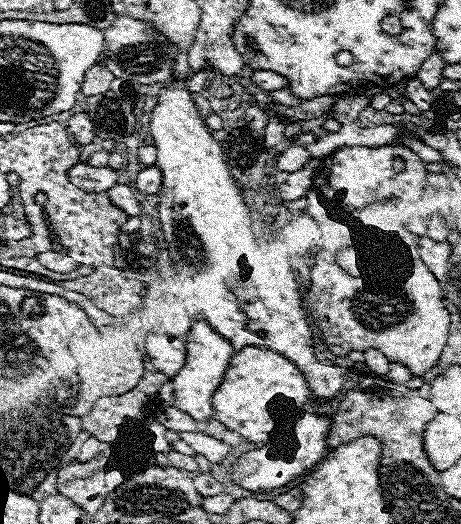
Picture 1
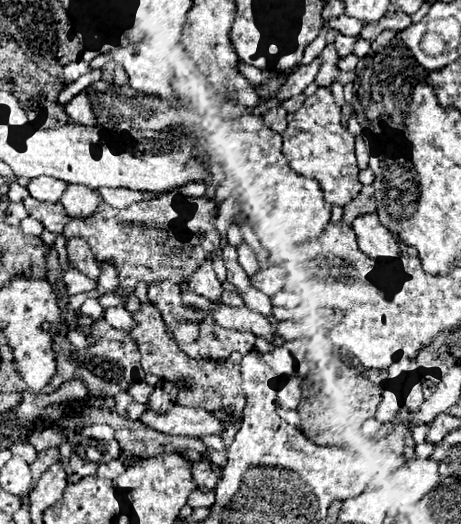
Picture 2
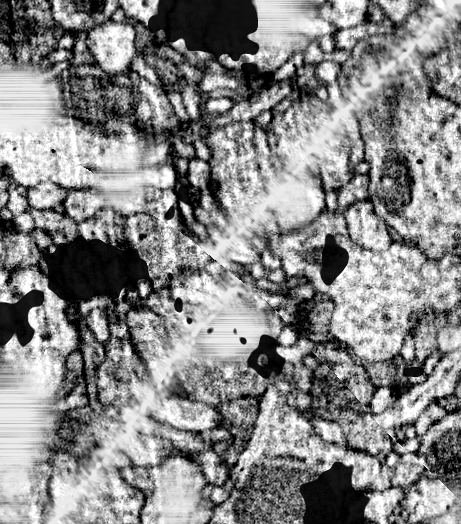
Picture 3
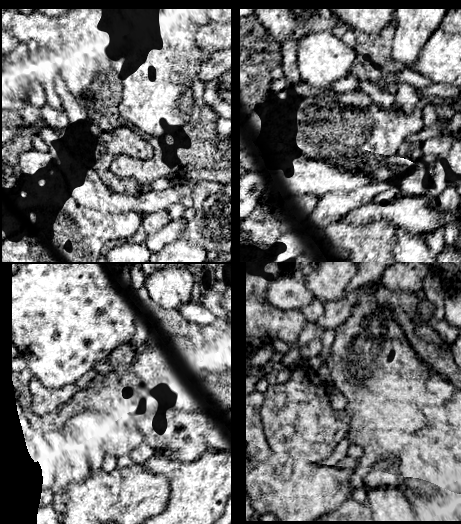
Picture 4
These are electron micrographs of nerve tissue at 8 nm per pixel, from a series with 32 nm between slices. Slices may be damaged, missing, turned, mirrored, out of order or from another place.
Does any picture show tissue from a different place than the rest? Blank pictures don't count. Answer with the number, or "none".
1

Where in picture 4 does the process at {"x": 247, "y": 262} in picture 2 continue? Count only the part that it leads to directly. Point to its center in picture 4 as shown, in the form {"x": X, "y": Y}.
{"x": 449, "y": 260}

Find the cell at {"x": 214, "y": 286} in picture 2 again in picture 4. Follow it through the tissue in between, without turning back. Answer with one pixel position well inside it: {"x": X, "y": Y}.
{"x": 171, "y": 288}

